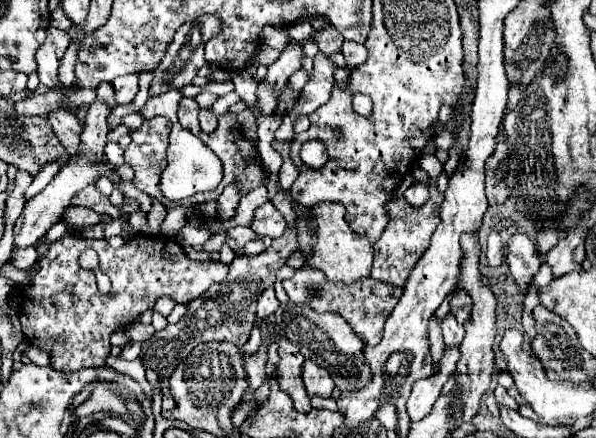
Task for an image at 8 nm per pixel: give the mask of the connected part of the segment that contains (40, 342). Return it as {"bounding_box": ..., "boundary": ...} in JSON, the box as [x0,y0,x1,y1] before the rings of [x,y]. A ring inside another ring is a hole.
{"bounding_box":[17,235,229,373],"boundary":[[[65,235],[51,243],[47,253],[41,255],[29,269],[29,281],[17,287],[19,319],[27,341],[49,353],[51,367],[61,373],[75,373],[83,367],[105,367],[111,333],[127,329],[137,317],[151,309],[163,295],[175,303],[187,305],[203,295],[211,285],[225,281],[229,265],[223,261],[193,261],[179,245],[171,249],[169,239],[151,239],[135,235],[123,247],[113,249],[105,239],[85,239],[81,235]],[[95,249],[99,255],[99,271],[111,279],[111,291],[101,293],[95,283],[95,271],[79,265],[79,255]]]}

